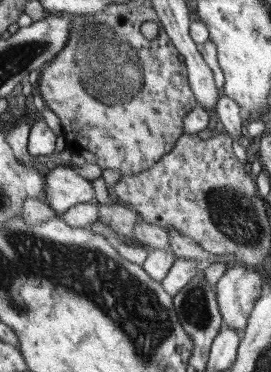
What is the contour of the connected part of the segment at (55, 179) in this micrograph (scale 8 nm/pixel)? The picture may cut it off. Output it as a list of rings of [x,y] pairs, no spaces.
[[[65,166],[45,170],[45,204],[49,204],[55,214],[67,212],[83,202],[95,202],[95,190],[89,180]]]

